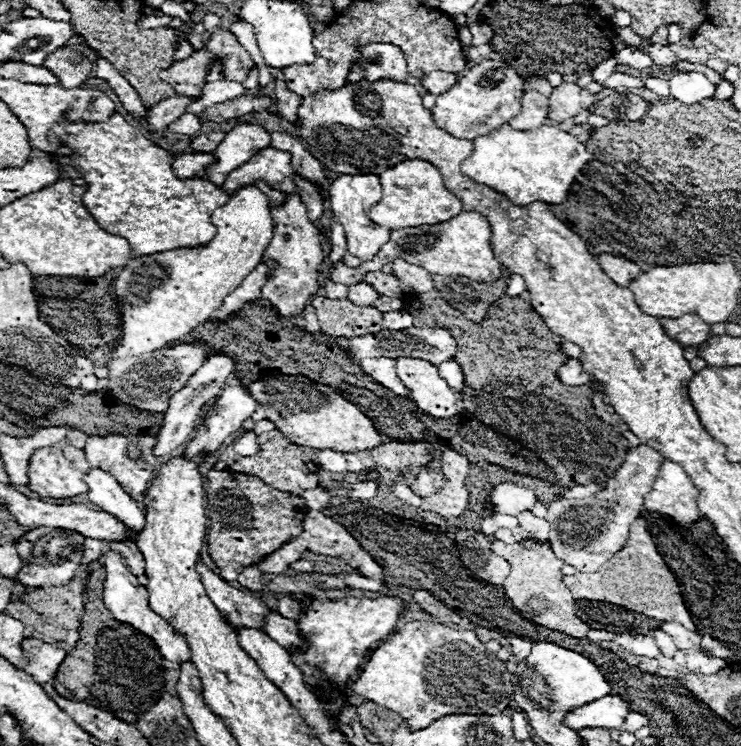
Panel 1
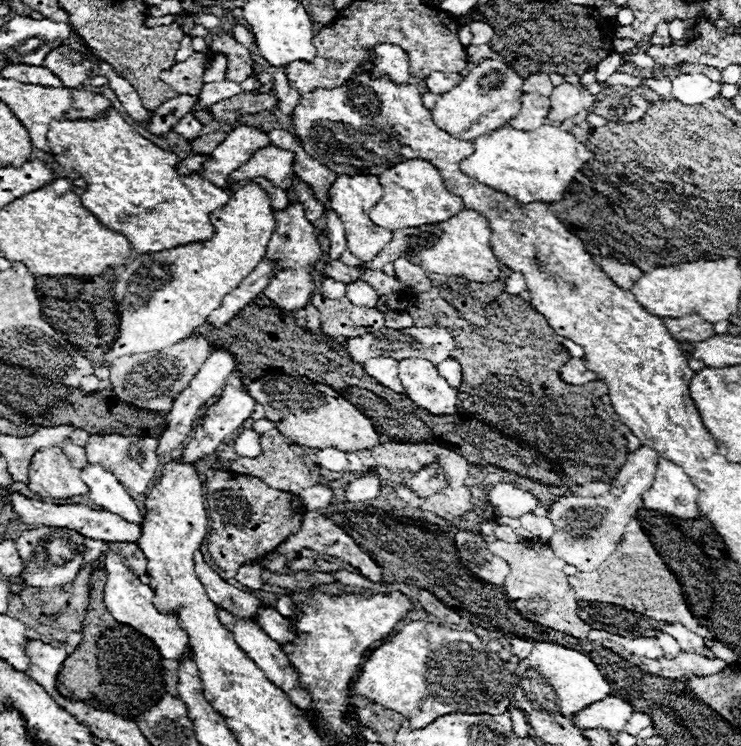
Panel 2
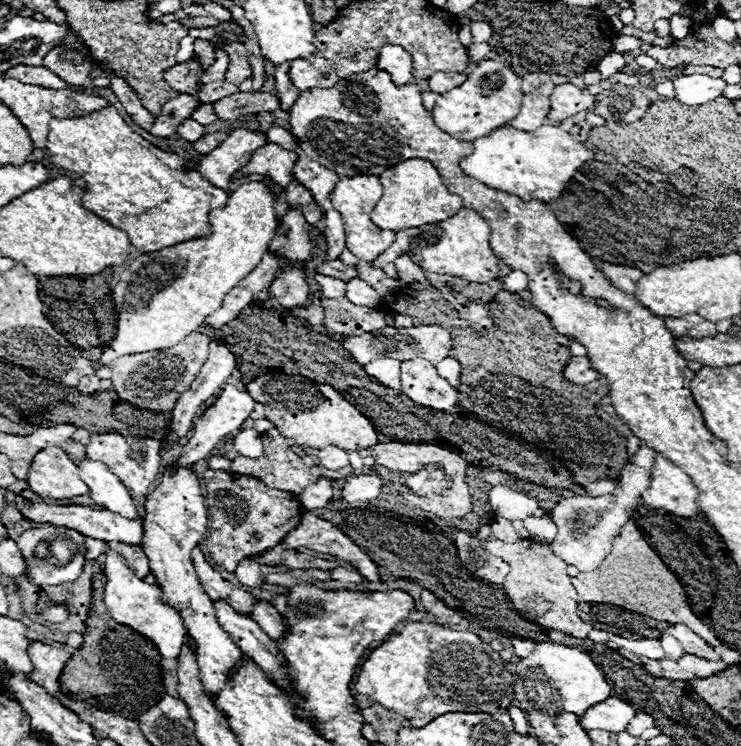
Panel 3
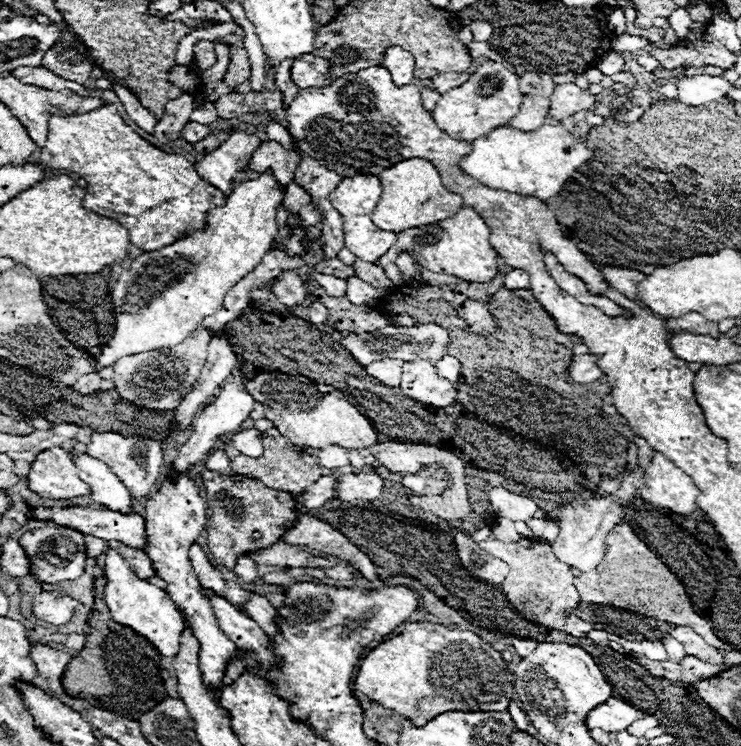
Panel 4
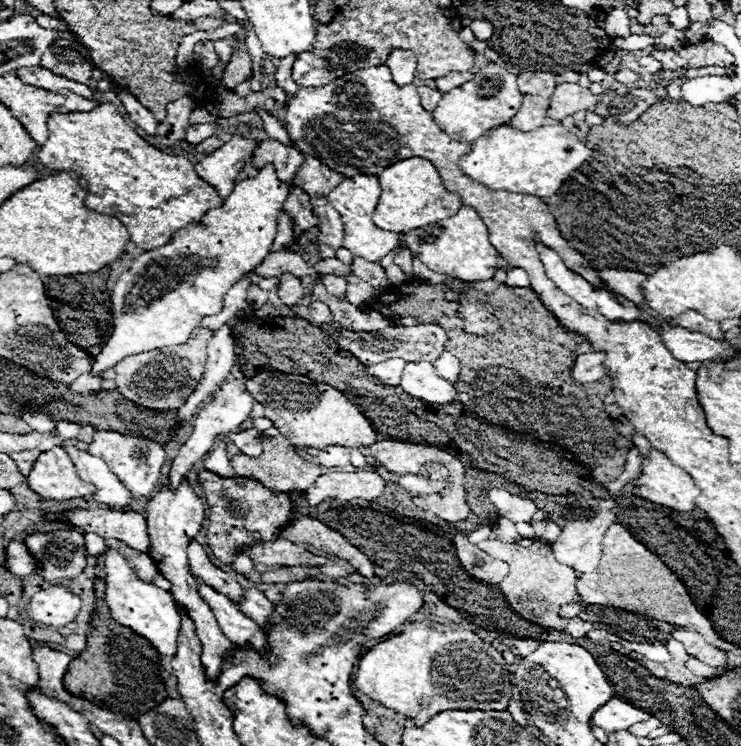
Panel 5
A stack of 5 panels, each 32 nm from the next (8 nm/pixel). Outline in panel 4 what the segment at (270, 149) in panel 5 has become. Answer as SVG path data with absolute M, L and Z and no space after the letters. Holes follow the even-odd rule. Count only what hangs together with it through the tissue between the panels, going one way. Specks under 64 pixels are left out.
M264 142L260 148L254 150L252 160L244 170L254 170L254 172L266 172L270 170L276 178L278 184L290 184L294 180L294 170L300 162L300 156L294 150L282 148L278 142Z

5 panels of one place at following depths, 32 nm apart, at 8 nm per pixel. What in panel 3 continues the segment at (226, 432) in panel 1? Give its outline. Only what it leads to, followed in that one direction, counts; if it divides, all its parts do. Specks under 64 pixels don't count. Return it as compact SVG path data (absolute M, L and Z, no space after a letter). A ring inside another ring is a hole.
M224 384L222 394L218 396L218 400L216 400L212 406L208 406L202 416L198 416L198 418L194 420L194 430L192 430L194 434L192 434L190 440L182 446L182 454L180 454L180 458L176 460L176 464L178 464L178 466L188 466L188 464L194 464L194 462L198 462L198 460L204 460L210 452L216 450L216 446L222 442L222 438L226 438L228 434L234 434L236 430L240 430L242 422L244 422L246 418L250 418L250 414L254 412L254 404L256 404L254 398L246 392L244 386Z

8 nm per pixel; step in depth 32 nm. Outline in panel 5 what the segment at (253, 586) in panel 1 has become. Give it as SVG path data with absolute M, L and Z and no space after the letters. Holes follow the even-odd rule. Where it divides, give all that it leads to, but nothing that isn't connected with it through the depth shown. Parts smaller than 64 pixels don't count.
M240 554L240 556L236 556L236 558L234 558L232 568L234 568L238 574L242 574L244 578L248 578L248 580L250 580L250 574L254 572L254 562L252 562L246 554Z

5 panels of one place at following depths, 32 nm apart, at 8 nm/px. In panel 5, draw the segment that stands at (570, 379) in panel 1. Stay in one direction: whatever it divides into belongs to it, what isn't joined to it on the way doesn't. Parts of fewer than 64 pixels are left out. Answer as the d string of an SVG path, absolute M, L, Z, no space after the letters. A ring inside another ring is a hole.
M588 352L588 354L576 356L572 366L572 378L576 382L580 384L596 382L602 376L606 376L606 370L602 368L602 352Z

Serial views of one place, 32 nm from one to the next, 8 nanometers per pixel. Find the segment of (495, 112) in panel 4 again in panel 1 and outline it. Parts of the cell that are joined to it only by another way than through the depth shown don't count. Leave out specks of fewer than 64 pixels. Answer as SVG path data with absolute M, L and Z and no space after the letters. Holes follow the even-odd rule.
M482 60L464 76L460 76L460 80L450 90L436 98L432 116L438 120L438 126L446 128L446 132L452 136L466 136L468 140L474 140L476 136L500 128L520 112L520 98L524 94L522 86L524 80L510 64L500 60Z

